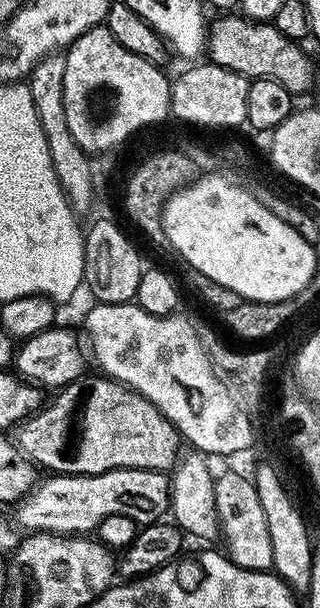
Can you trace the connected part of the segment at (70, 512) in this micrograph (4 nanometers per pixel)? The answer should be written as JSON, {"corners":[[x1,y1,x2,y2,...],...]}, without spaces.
{"corners":[[114,469,100,474,49,475,17,505,19,524,28,532,88,534,108,515,126,515,137,525,155,525,171,507,171,481,157,470]]}

